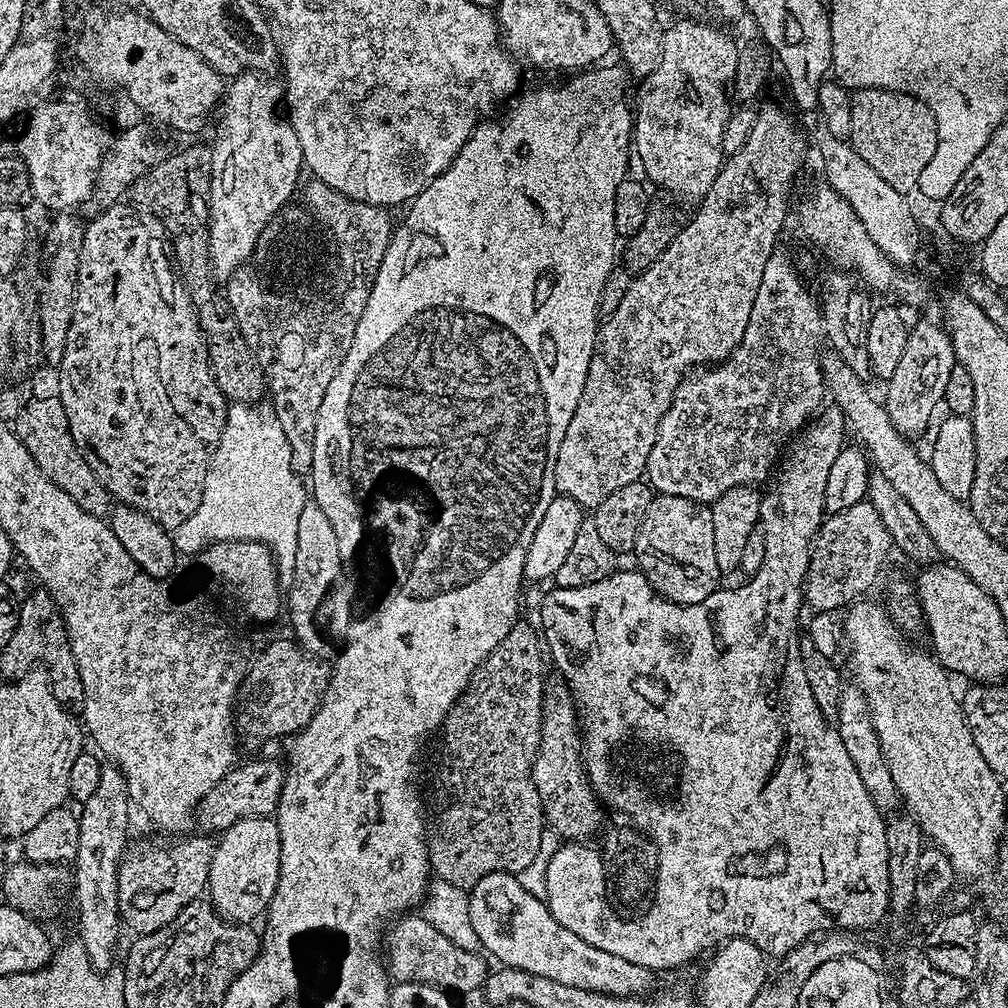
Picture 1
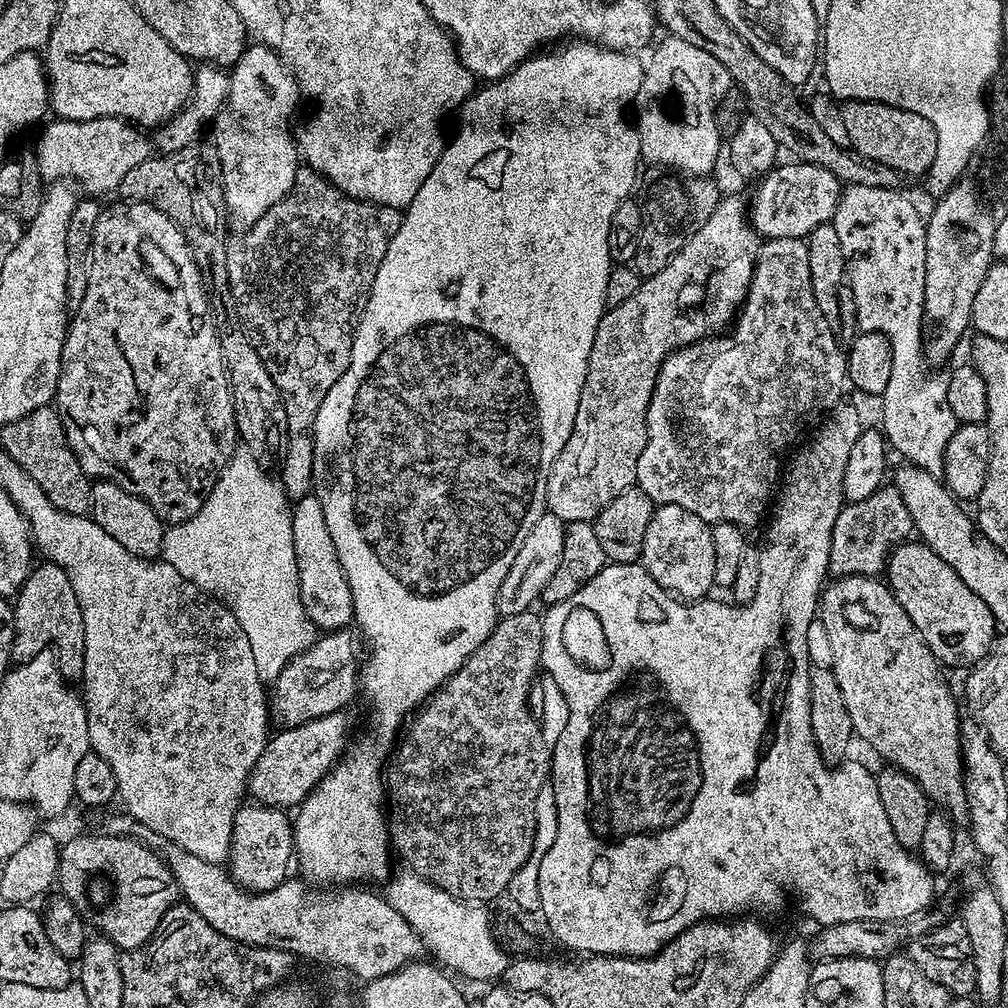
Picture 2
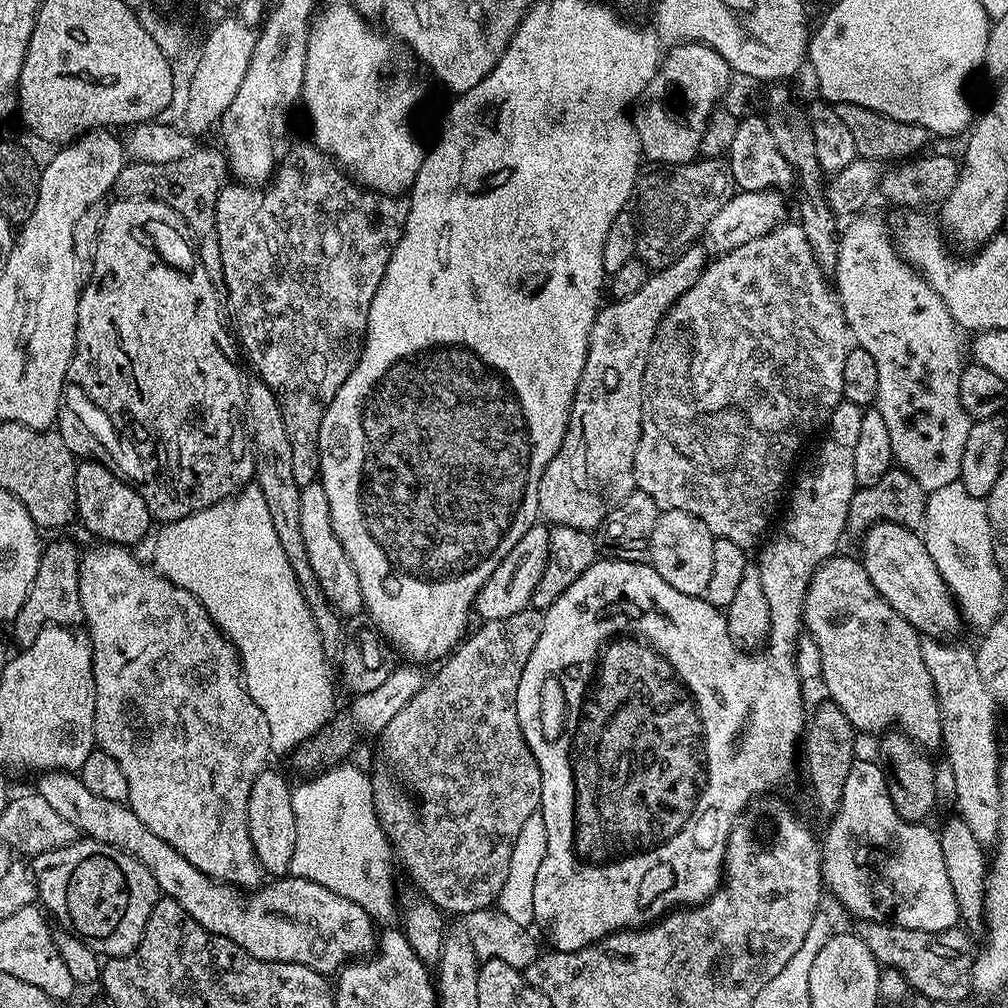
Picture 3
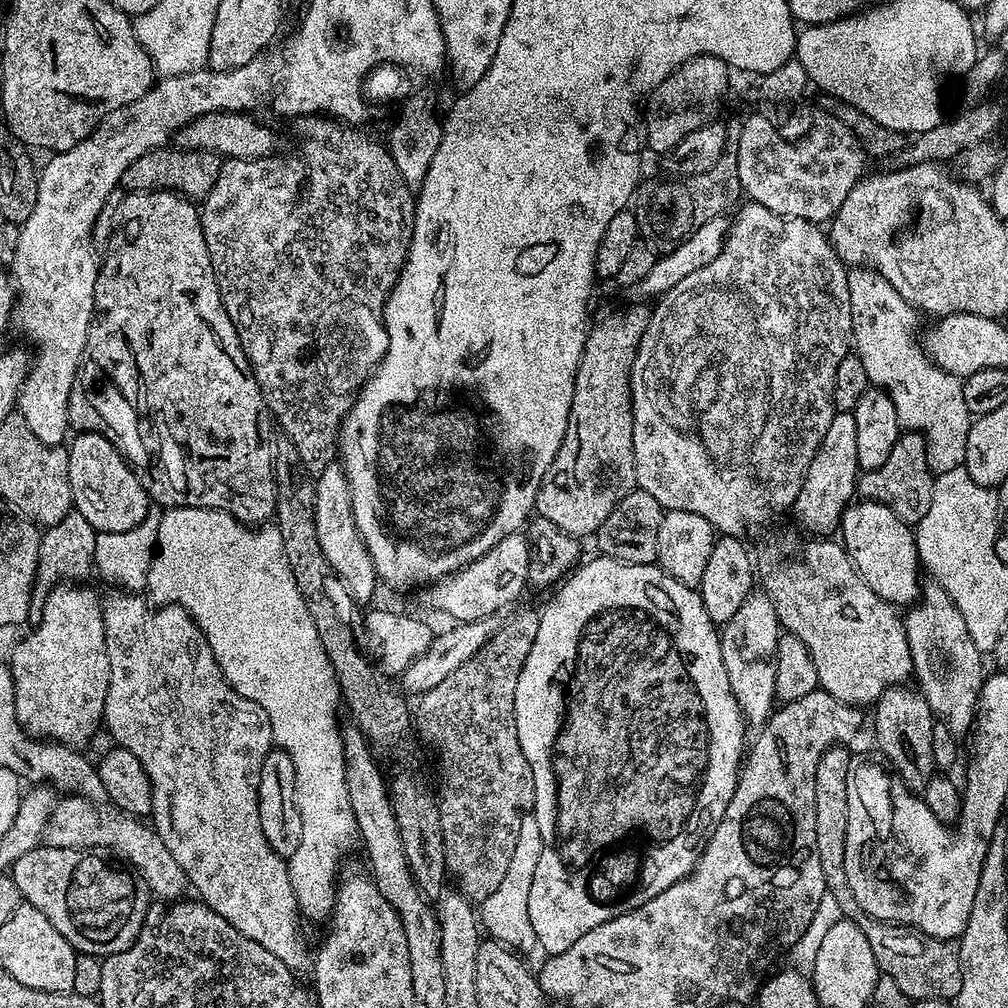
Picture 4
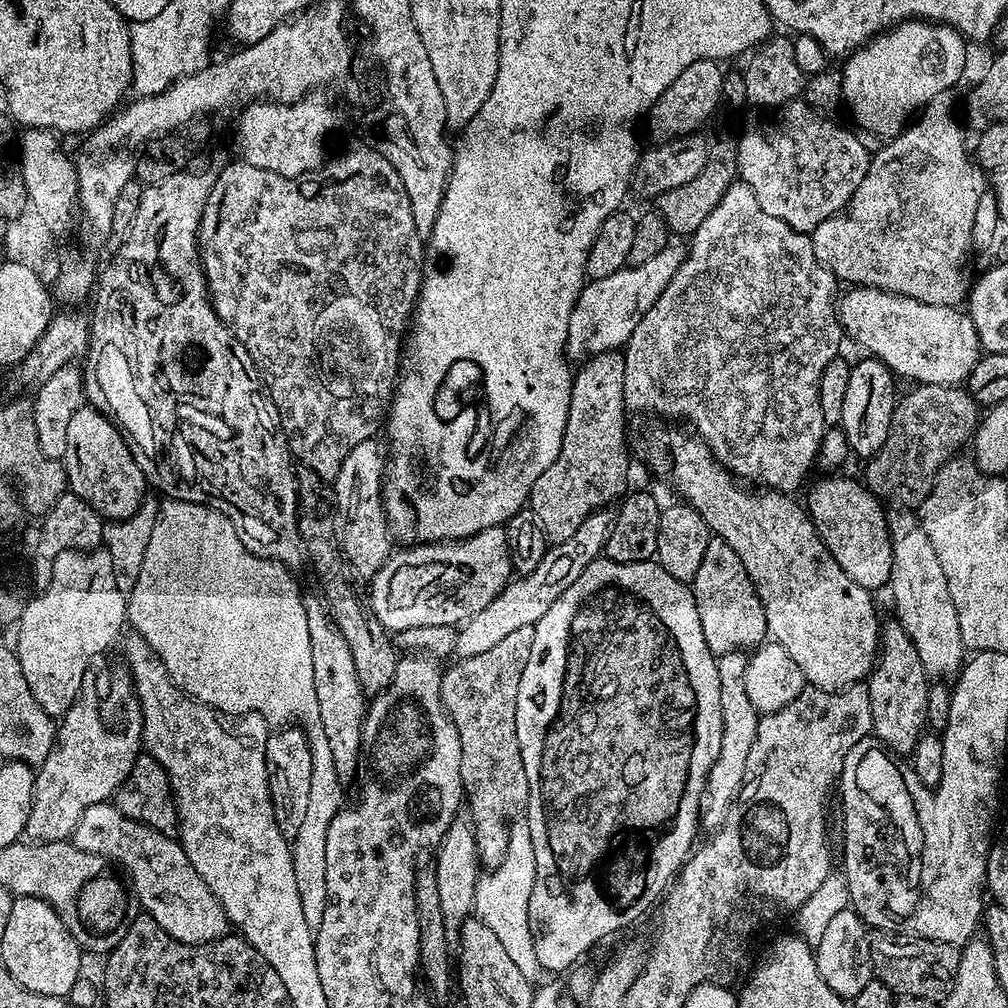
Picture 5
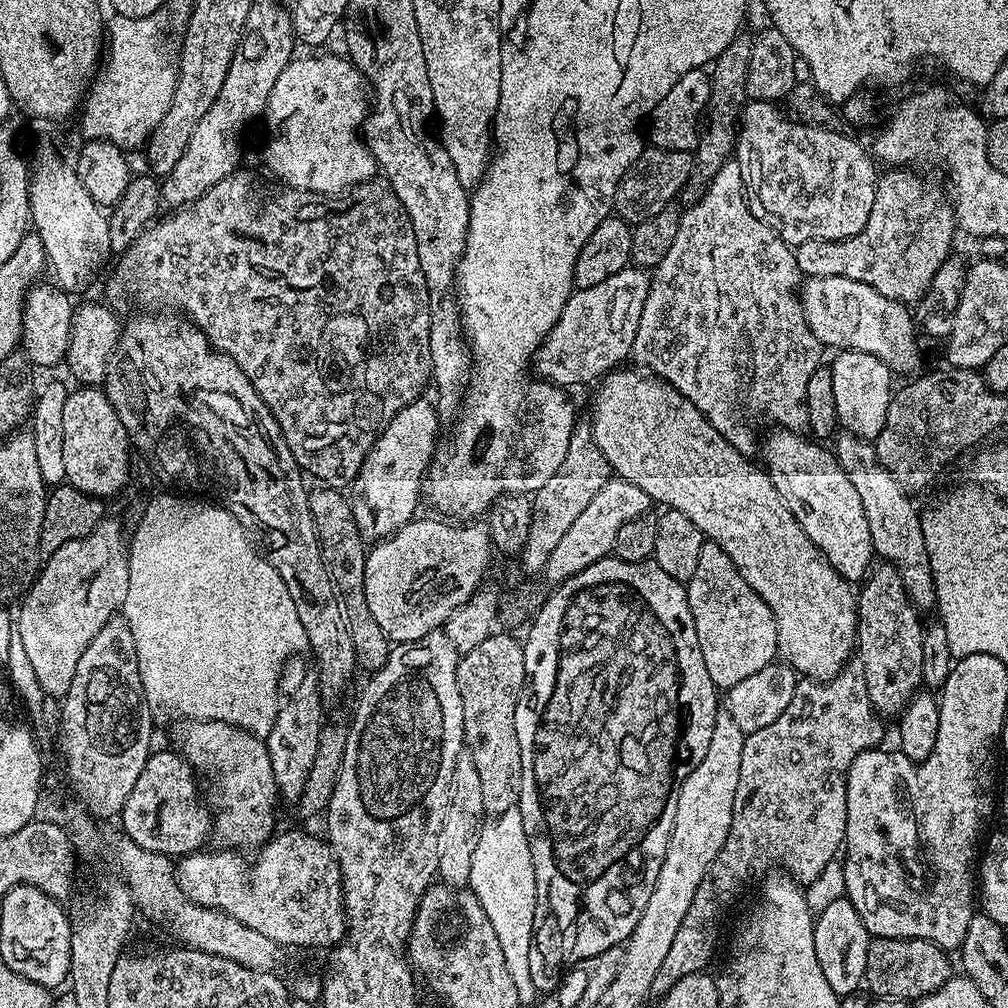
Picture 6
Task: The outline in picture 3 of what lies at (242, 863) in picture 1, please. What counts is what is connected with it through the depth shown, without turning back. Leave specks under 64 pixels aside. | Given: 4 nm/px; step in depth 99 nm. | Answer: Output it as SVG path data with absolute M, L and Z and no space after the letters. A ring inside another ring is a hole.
M272 766L265 767L263 772L254 778L254 786L250 786L250 806L248 807L248 829L250 842L254 846L254 854L258 858L260 867L269 877L279 878L289 875L290 858L294 858L294 806L292 805L293 785L280 772L275 772Z

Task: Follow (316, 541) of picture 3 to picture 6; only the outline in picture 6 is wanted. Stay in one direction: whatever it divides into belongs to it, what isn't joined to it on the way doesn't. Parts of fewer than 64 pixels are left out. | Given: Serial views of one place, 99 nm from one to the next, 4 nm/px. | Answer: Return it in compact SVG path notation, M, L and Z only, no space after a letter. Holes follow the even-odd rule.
M418 398L392 419L390 426L386 426L386 430L380 435L368 457L362 462L356 480L350 485L350 500L354 505L356 525L365 541L387 540L389 536L393 536L398 529L406 526L417 515L416 503L421 503L424 478L428 474L432 457L435 456L438 447L436 424L438 425L438 417L435 407L429 401L427 404L424 398Z

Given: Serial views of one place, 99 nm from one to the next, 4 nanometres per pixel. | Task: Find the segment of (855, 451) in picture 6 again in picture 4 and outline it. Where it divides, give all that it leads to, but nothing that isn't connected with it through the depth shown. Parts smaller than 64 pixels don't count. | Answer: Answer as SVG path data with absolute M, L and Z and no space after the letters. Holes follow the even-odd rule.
M925 583L916 603L907 612L903 622L918 691L926 698L933 717L942 718L956 737L963 737L963 732L973 727L976 703L984 684L986 669L980 661L982 654L978 646L974 646L970 630L966 630L962 610L954 606L950 594L940 584Z

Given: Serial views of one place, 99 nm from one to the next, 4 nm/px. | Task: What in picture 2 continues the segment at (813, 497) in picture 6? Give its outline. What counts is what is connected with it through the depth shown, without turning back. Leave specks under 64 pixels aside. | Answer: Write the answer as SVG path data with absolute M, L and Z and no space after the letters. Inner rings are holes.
M901 542L892 549L886 565L886 583L896 601L910 614L910 622L922 634L926 646L941 665L977 664L990 650L998 625L990 606L958 578L958 574L923 542Z

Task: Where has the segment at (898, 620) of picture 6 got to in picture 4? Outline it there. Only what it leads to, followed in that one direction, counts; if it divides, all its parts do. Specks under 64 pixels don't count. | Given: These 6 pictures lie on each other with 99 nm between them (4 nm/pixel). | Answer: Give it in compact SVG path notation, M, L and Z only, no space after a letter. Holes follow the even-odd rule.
M895 684L878 697L874 705L876 717L870 724L876 727L876 744L891 771L913 792L923 793L926 782L934 775L934 717L924 695L915 687Z

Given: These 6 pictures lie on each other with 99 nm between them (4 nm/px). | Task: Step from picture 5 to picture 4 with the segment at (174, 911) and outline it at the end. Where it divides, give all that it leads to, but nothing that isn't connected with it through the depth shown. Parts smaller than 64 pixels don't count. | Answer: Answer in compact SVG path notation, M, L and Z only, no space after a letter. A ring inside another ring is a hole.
M75 794L64 798L57 808L55 805L49 811L44 825L43 843L49 848L107 850L115 854L125 865L135 869L146 881L149 893L160 902L175 902L190 888L182 866L174 862L174 857L170 854L170 850L166 850L162 838L158 838L156 831L143 819L130 816L118 808L92 804Z

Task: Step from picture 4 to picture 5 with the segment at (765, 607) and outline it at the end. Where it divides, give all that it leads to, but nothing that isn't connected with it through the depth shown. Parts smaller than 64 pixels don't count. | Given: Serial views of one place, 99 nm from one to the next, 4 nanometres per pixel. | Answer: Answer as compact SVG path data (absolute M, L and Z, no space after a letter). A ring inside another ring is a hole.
M743 651L728 652L716 662L718 682L722 690L722 746L718 758L708 771L708 781L704 784L702 801L702 824L706 829L715 830L724 823L728 809L732 807L736 793L744 784L746 758L750 758L750 746L754 746L754 734L758 730L761 714L754 702L746 694L746 666L748 656Z

